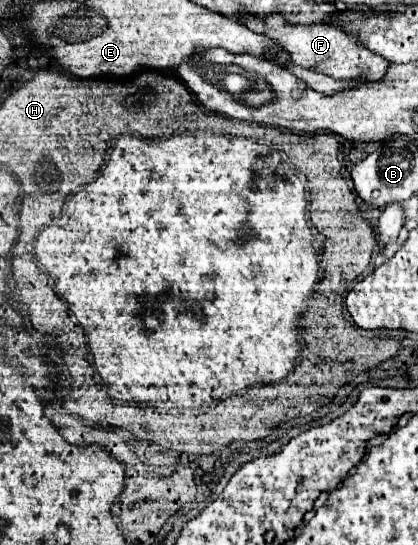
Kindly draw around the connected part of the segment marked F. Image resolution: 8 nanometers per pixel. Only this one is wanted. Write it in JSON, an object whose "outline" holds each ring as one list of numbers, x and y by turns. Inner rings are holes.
{"outline":[[244,16,240,22,254,32,268,34,274,42,284,46,284,50,288,50,292,62,296,62,304,68,316,66,318,70,324,70,324,74,328,74,332,78,356,78,360,74,366,74,366,82,376,82,376,80,384,78,384,74,386,74,386,68,388,68,386,58,380,58,380,56,372,54,370,50,364,50,364,46,356,46,354,38,348,38,340,28,336,28,332,24,326,24,326,22,308,24,308,26,306,24,288,24,288,22,284,22,282,16,270,16,266,20]]}

